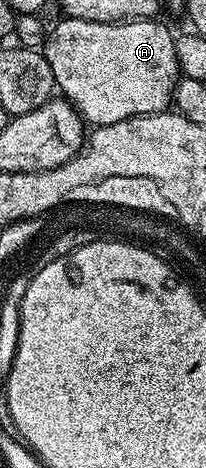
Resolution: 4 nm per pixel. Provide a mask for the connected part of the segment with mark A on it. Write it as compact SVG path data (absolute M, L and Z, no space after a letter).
M65 18L61 24L61 49L58 52L46 51L45 58L51 73L54 75L54 82L59 89L60 95L73 105L81 119L89 126L100 126L102 124L114 124L123 122L132 116L146 116L152 112L164 112L173 104L173 93L177 90L179 79L179 69L177 67L177 55L175 46L177 45L174 33L169 33L169 28L165 24L160 24L160 19L150 18L148 20L120 20L118 24L108 24L107 22L87 22L83 18Z

